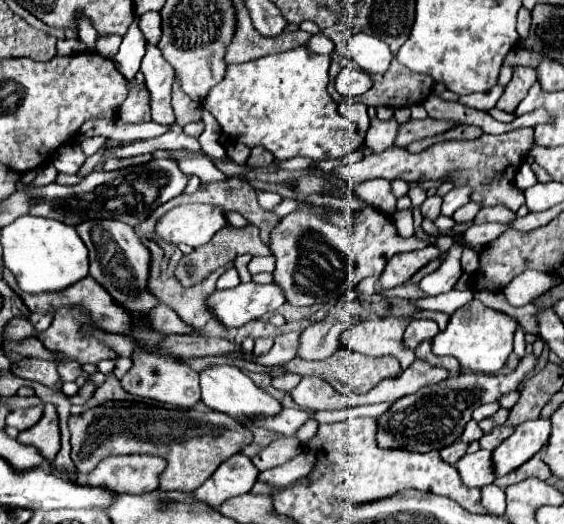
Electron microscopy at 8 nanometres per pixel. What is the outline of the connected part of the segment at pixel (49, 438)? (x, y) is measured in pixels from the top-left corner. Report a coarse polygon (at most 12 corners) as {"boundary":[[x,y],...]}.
{"boundary":[[47,403],[41,421],[19,433],[53,461],[59,447],[59,415]]}

